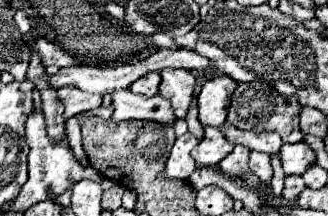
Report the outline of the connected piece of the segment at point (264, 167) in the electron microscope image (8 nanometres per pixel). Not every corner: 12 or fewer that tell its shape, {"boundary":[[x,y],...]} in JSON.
{"boundary":[[250,153],[248,161],[254,175],[268,183],[272,179],[270,155]]}

